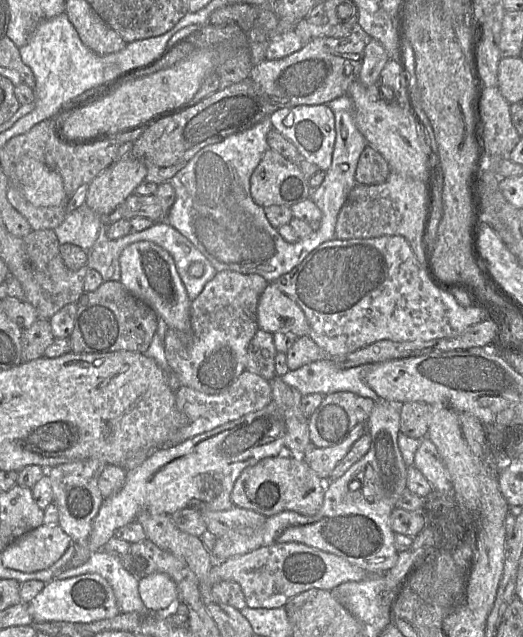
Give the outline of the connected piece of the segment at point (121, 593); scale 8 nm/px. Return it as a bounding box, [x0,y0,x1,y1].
[54,550,146,613]

